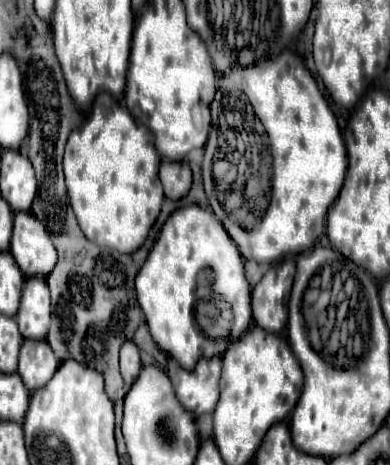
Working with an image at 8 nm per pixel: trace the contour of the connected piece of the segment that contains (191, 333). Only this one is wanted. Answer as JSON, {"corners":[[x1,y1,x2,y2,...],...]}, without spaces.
{"corners":[[189,204,175,210,163,224,159,238,155,240,155,246,151,248,135,280,137,300,147,318,153,340,185,370,193,370,201,358,203,334,193,318,193,306,197,300,197,274,207,266,215,272,217,292,221,292,233,308,231,338,237,338,251,326,251,286,245,278,243,256,223,224,215,218,213,210,201,208,199,204]]}

